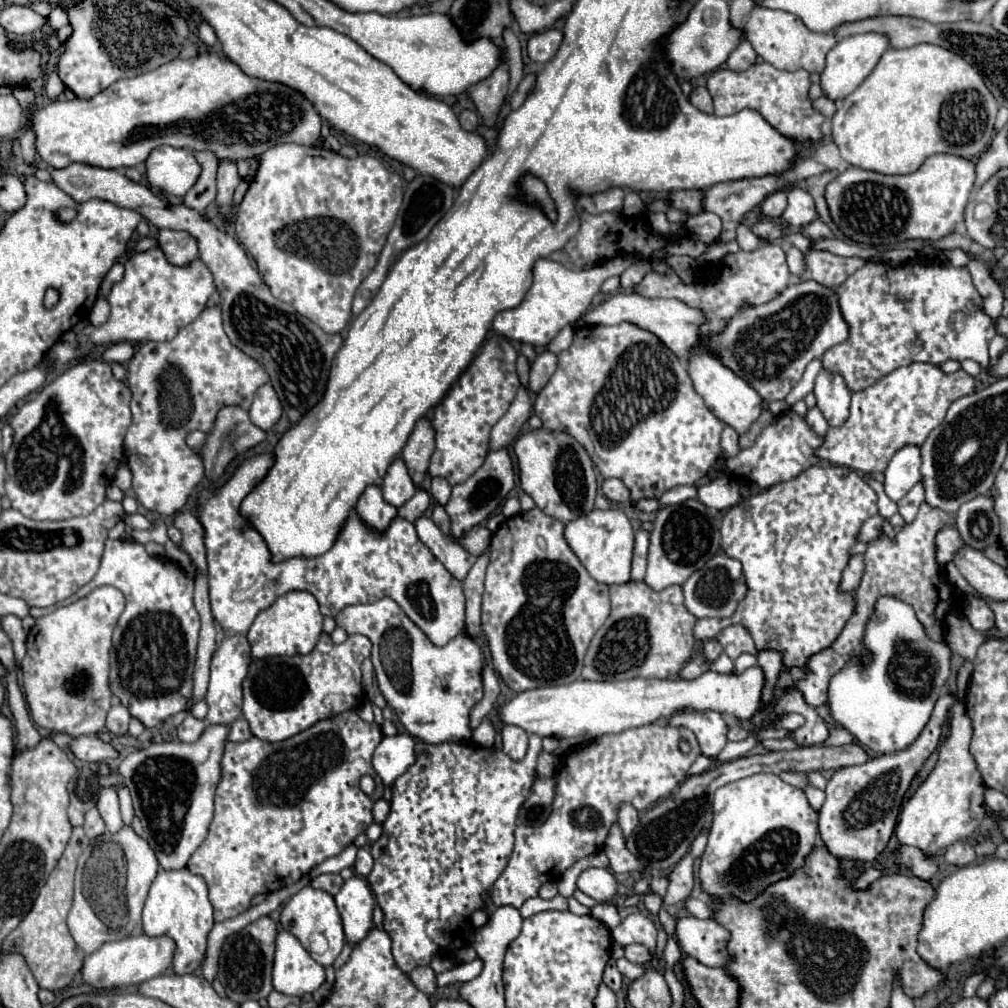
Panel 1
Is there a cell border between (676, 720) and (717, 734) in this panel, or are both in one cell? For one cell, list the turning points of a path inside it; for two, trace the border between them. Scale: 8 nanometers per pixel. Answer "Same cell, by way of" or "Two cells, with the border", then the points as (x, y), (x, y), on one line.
Same cell, by way of (706, 727)

